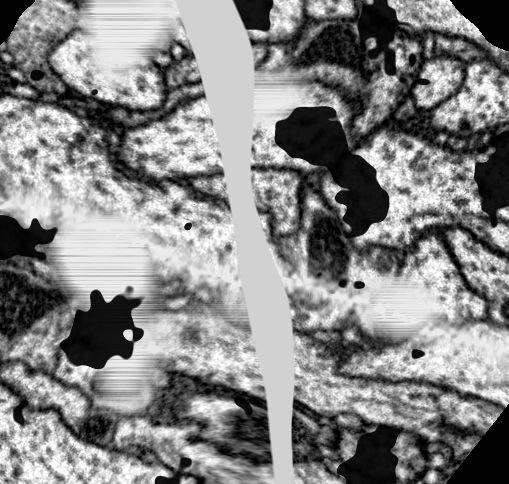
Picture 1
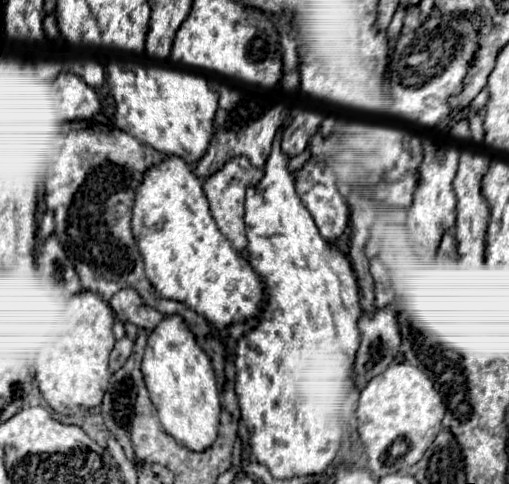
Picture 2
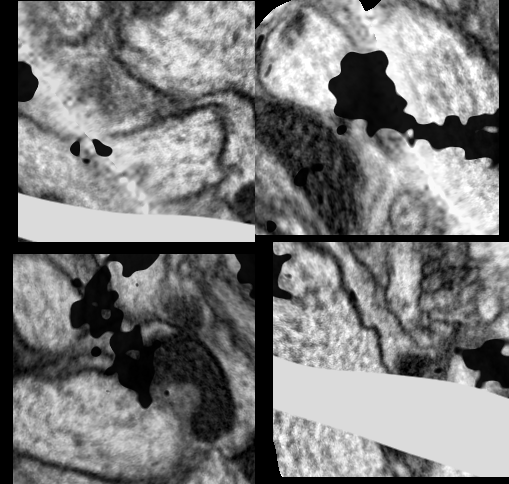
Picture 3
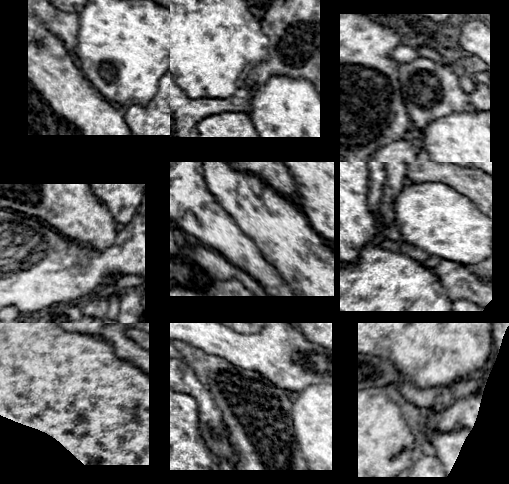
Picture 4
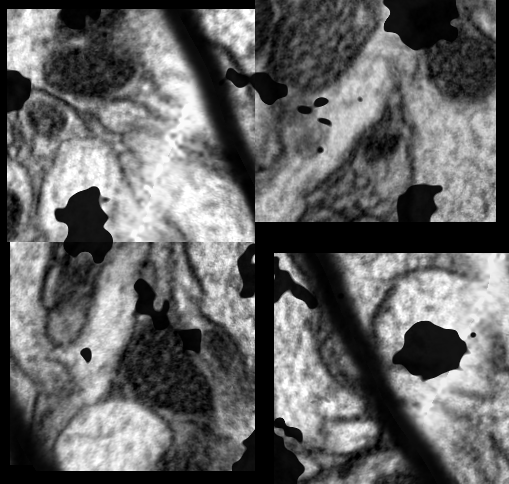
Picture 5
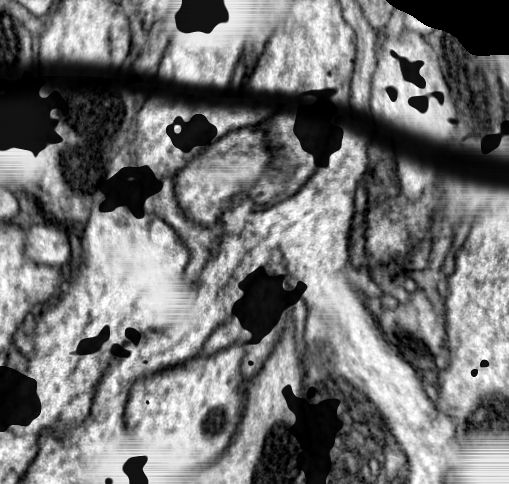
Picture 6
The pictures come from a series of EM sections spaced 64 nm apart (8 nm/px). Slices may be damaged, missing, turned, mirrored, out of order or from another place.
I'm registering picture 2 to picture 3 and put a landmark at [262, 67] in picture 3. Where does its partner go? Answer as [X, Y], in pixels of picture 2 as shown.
[432, 436]

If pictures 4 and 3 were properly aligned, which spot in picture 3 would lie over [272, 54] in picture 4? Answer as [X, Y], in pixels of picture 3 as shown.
[202, 445]

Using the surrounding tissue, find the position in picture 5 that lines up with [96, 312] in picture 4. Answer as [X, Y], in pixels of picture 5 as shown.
[346, 188]

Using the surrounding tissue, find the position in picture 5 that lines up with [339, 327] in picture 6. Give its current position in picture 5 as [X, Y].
[318, 138]

